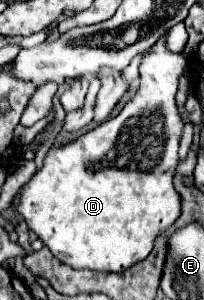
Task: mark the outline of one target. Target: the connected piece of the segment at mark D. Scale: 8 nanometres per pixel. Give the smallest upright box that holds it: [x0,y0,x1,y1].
[18,39,186,273]

